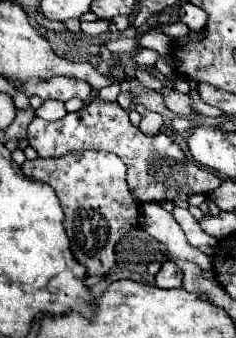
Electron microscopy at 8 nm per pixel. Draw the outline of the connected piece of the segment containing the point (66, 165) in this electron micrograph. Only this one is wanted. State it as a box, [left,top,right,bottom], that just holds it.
[23,150,139,276]

